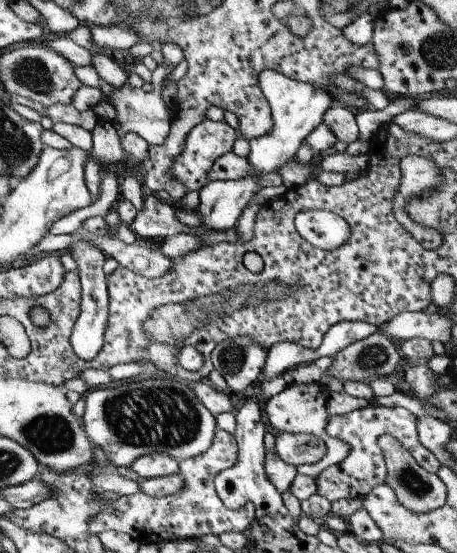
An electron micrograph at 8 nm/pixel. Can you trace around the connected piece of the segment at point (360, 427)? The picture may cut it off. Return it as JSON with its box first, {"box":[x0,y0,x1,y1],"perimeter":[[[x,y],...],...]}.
{"box":[315,402,441,504],"perimeter":[[[371,402],[367,407],[350,411],[346,415],[332,415],[327,421],[326,434],[348,443],[346,458],[324,469],[315,479],[317,495],[324,497],[330,504],[340,499],[364,498],[375,486],[384,484],[385,463],[376,441],[380,435],[392,435],[425,471],[435,474],[441,467],[440,461],[418,441],[416,417],[402,407],[384,407]]]}

